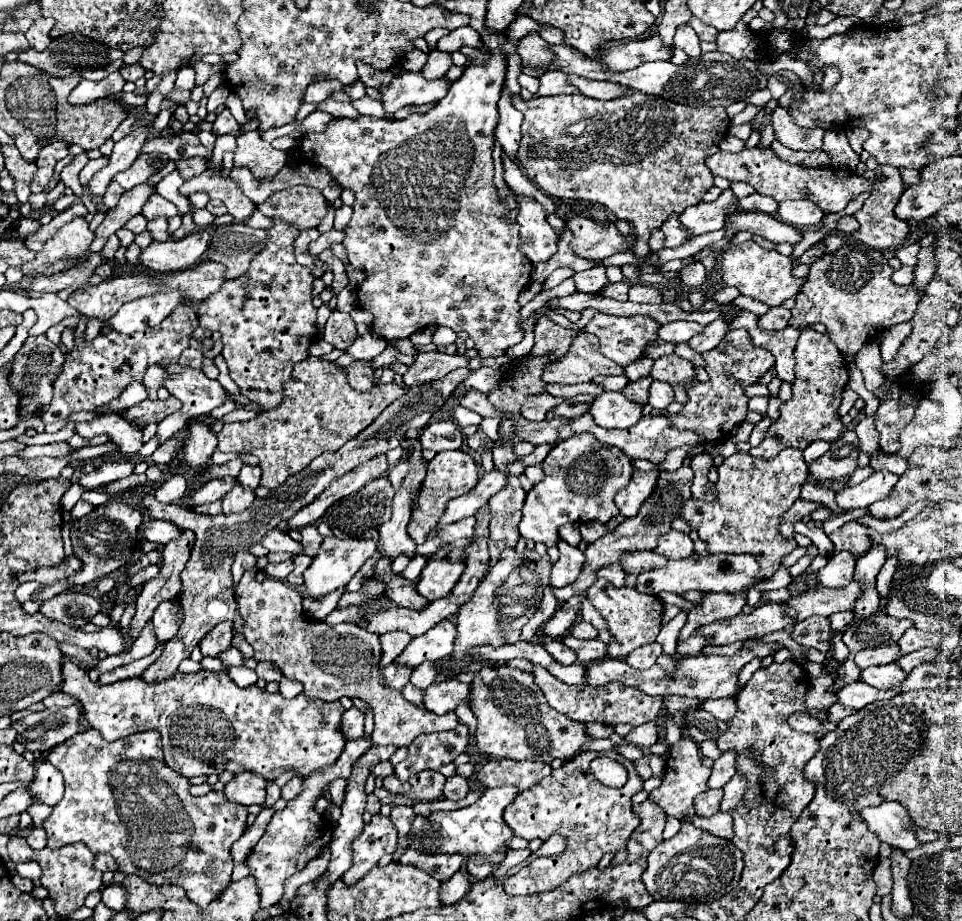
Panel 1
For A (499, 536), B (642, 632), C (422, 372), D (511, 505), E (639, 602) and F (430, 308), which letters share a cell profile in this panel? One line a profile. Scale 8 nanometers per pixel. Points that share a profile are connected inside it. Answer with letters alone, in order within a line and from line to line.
A D
B E
C
F

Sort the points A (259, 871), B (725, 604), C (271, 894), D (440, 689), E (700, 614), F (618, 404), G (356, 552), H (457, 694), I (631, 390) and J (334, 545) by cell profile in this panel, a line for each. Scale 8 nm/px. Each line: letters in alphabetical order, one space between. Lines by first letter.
A C
B E
D H
F
G J
I

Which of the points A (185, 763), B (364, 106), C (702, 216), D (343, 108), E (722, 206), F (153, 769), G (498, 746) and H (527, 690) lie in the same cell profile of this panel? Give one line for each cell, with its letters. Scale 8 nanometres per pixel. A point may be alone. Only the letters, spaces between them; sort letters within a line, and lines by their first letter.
A
B
C E
D
F
G H

